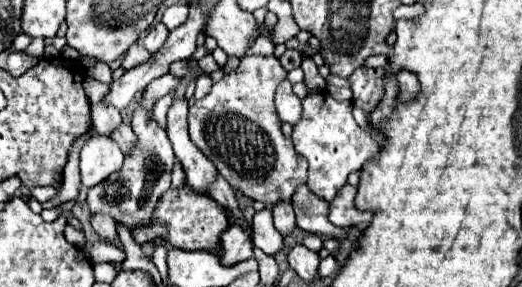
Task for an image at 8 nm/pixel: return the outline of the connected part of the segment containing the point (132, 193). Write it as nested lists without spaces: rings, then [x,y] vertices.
[[[140,104],[134,110],[132,130],[138,136],[138,144],[126,156],[122,170],[104,180],[102,184],[90,188],[86,198],[90,214],[108,214],[114,218],[114,222],[126,226],[128,230],[138,226],[150,226],[150,218],[160,196],[170,188],[170,174],[174,166],[174,152],[166,132],[154,122],[152,116],[148,116],[140,108]]]

